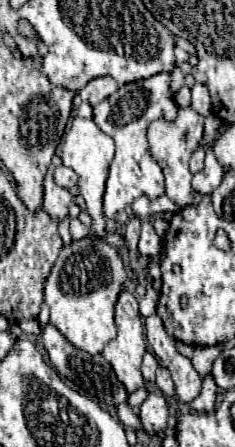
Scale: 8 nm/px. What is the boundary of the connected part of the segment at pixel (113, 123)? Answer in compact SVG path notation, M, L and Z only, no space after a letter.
M156 73L154 77L126 83L120 87L120 91L116 95L100 101L94 107L96 125L104 133L108 133L116 143L116 155L114 155L114 161L110 163L110 173L108 173L106 191L104 191L106 219L118 221L118 225L122 227L132 217L132 203L138 197L148 195L150 199L156 199L158 195L164 195L164 173L162 173L160 165L150 157L146 131L154 119L174 121L176 113L178 113L178 107L170 93L170 73Z

